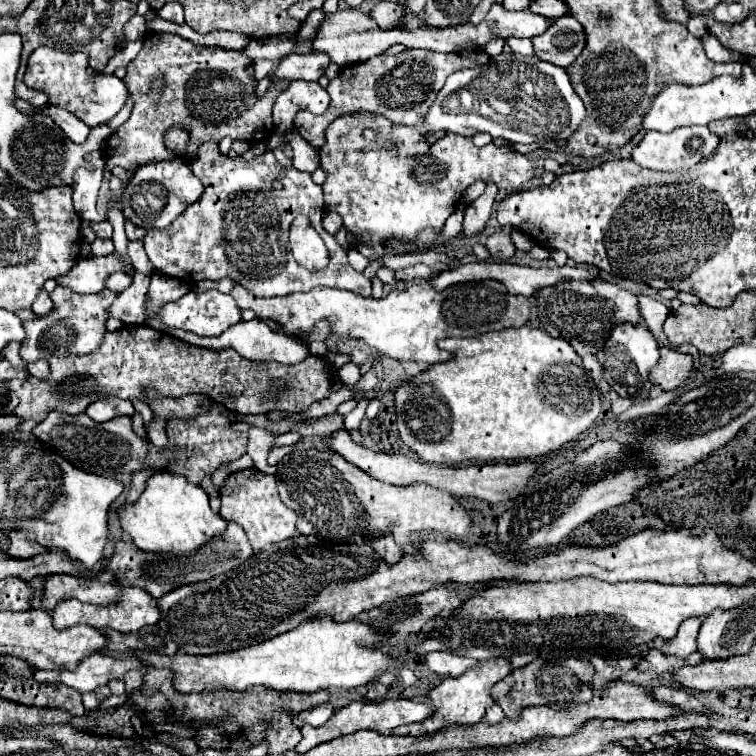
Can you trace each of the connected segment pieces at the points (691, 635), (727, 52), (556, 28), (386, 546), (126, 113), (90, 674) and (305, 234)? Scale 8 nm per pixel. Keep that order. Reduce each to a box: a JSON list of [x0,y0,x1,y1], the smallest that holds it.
[[646,617,702,657],[702,33,750,63],[532,15,586,67],[372,535,402,563],[108,97,132,129],[36,653,144,693],[290,215,328,269]]

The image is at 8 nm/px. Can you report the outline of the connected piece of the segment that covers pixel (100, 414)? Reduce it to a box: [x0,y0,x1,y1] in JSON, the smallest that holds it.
[86,397,134,421]

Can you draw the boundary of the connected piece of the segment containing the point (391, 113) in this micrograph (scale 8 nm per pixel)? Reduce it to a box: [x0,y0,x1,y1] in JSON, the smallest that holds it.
[294,49,476,149]

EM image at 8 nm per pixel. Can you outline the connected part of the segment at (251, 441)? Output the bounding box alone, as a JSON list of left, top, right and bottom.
[248,427,277,475]

